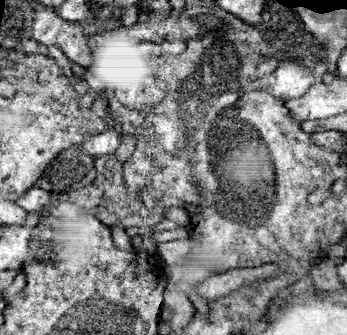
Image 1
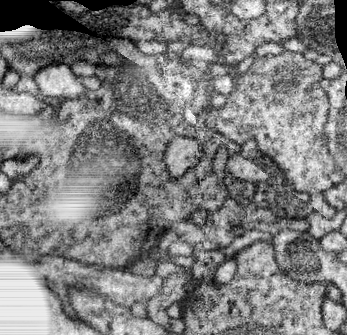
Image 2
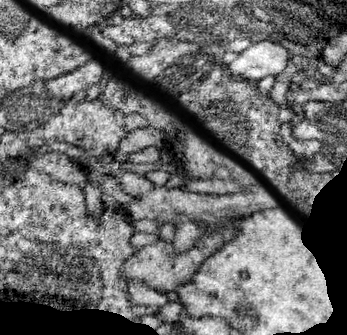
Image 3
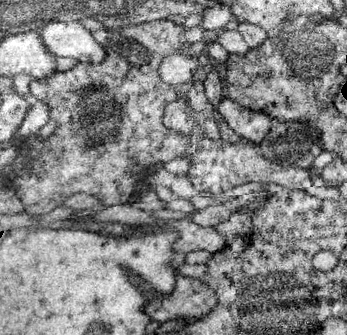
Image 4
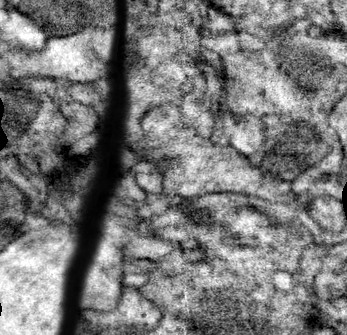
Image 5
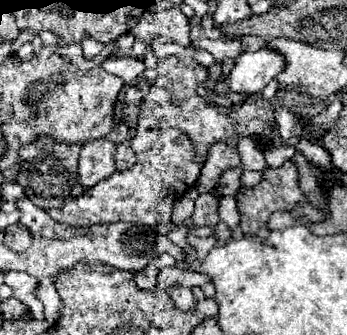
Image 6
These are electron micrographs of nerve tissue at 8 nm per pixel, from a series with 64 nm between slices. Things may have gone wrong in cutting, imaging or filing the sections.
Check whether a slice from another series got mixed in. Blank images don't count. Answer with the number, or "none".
none

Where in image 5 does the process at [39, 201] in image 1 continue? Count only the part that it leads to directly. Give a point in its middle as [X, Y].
[331, 186]

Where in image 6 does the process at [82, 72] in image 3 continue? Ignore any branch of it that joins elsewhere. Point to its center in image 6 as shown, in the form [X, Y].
[96, 162]

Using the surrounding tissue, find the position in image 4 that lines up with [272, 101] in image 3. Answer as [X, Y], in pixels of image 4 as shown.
[48, 78]

